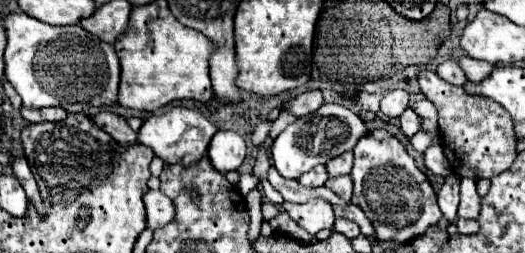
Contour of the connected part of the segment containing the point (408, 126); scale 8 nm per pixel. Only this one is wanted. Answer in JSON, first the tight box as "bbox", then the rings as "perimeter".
{"bbox":[400,107,422,137],"perimeter":[[[408,107],[408,109],[402,113],[402,117],[400,117],[400,127],[402,127],[404,135],[412,137],[416,131],[420,131],[422,119],[420,119],[420,115],[418,115],[412,107]]]}

